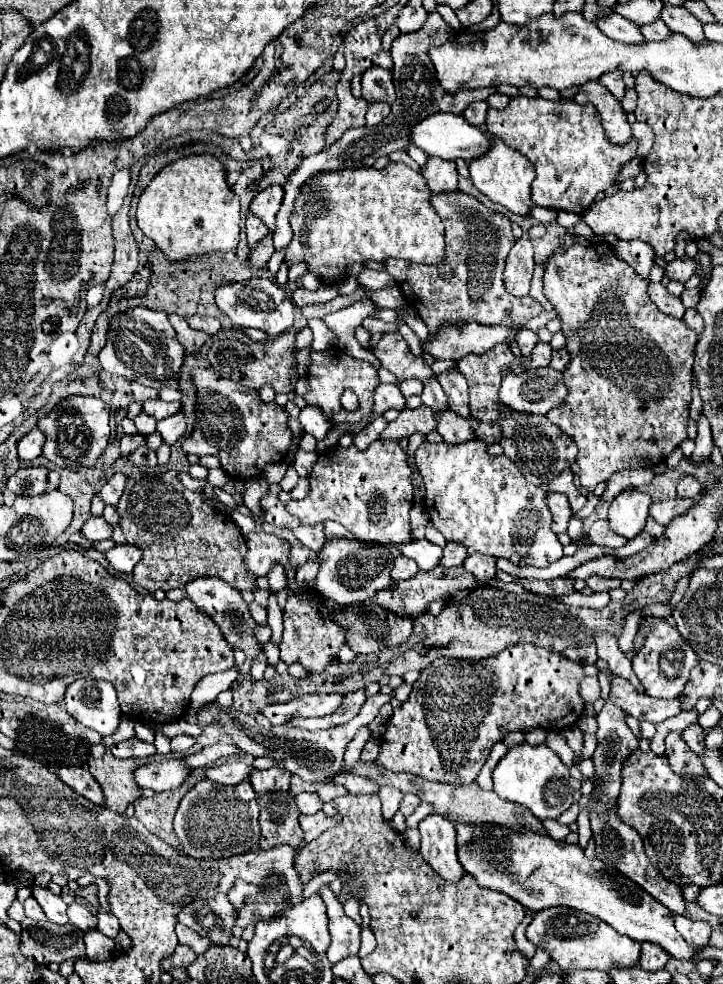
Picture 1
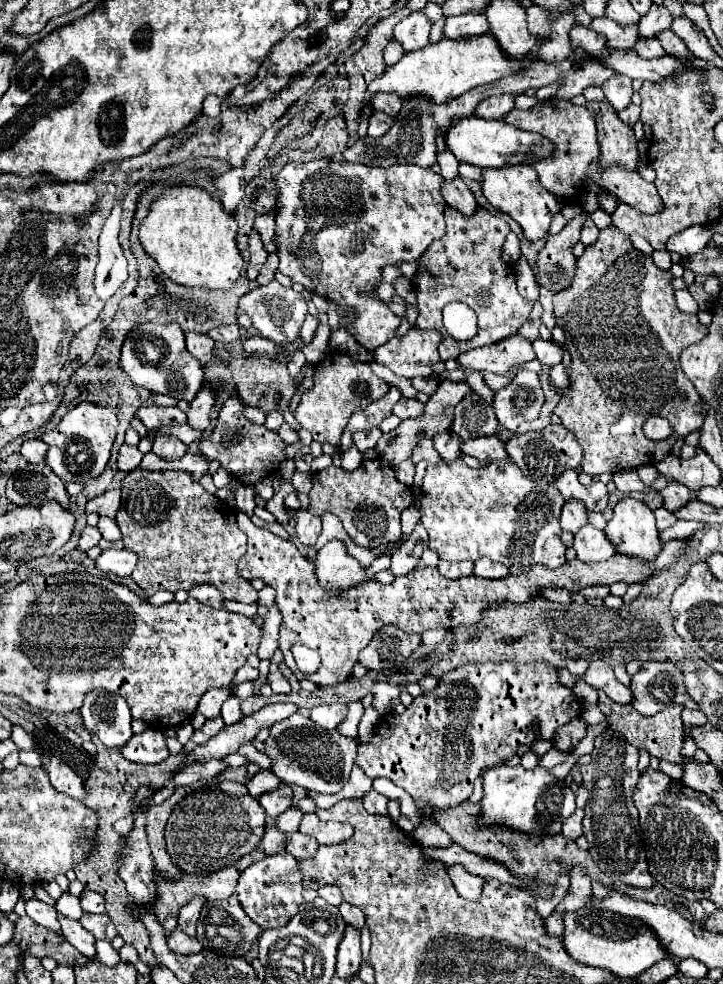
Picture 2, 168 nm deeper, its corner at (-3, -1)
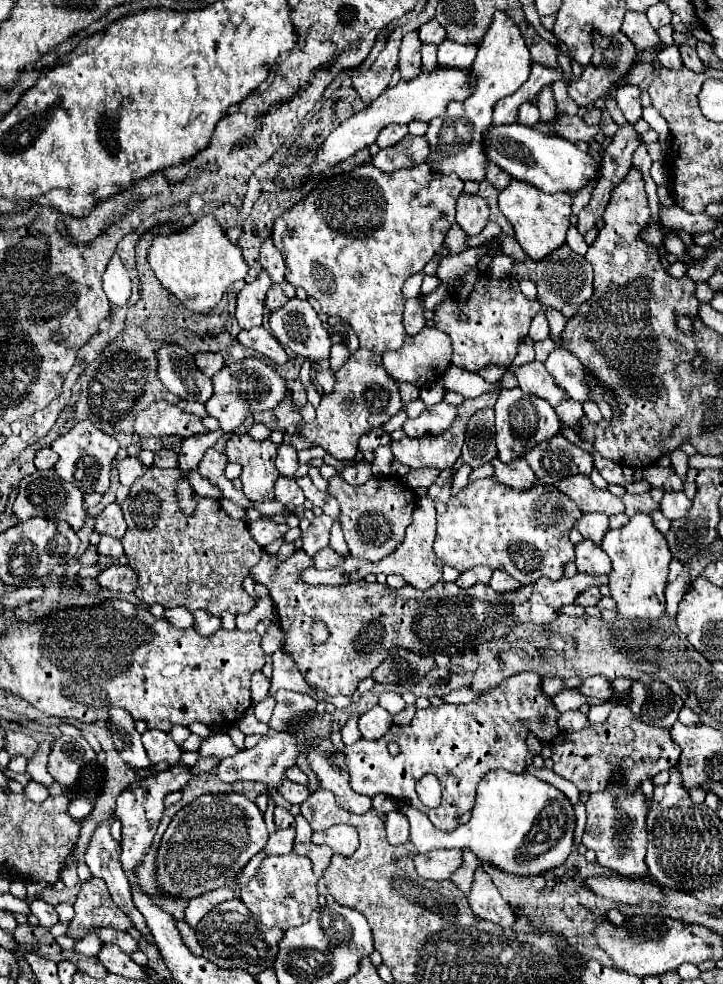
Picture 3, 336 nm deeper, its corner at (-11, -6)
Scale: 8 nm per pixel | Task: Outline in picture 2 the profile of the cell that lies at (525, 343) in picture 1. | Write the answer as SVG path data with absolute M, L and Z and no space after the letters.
M541 338L533 342L533 350L535 350L537 360L539 360L541 364L551 364L551 366L553 366L553 364L559 364L561 358L563 358L559 346L555 346L553 342L545 342L545 340L541 340Z

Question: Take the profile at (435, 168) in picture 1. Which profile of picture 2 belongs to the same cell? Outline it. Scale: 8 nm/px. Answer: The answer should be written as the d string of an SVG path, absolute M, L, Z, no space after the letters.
M455 178L455 180L445 180L443 186L441 186L441 194L443 194L443 200L457 208L459 212L463 212L465 216L473 214L475 208L477 208L477 202L471 194L471 190L465 186L465 182L461 178Z

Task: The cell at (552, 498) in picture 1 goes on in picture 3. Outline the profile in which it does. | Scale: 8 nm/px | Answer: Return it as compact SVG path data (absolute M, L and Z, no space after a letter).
M587 513L575 523L575 529L585 539L593 541L595 545L599 545L603 541L603 535L609 531L609 517L607 515L599 515L599 513Z

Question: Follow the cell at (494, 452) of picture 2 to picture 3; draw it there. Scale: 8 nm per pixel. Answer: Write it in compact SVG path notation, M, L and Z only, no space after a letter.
M493 459L491 463L495 467L497 481L503 483L503 485L509 485L509 487L519 489L519 491L527 491L537 483L535 473L531 471L531 467L529 467L529 463L525 459L515 461L511 465L503 465L499 459Z

